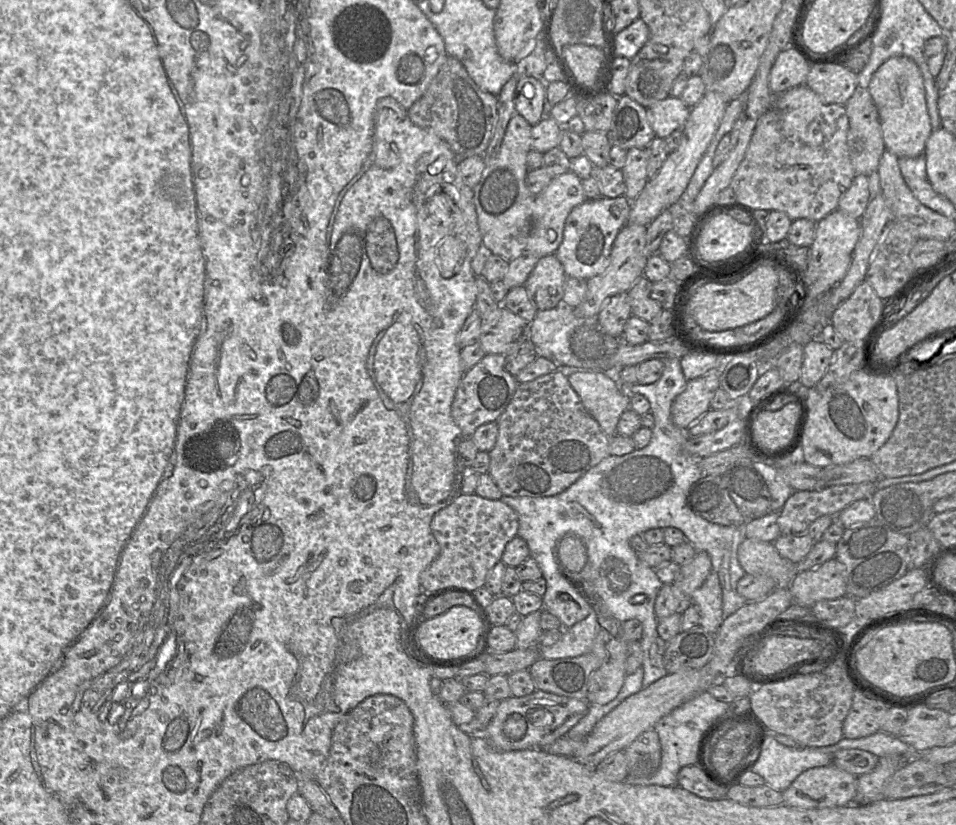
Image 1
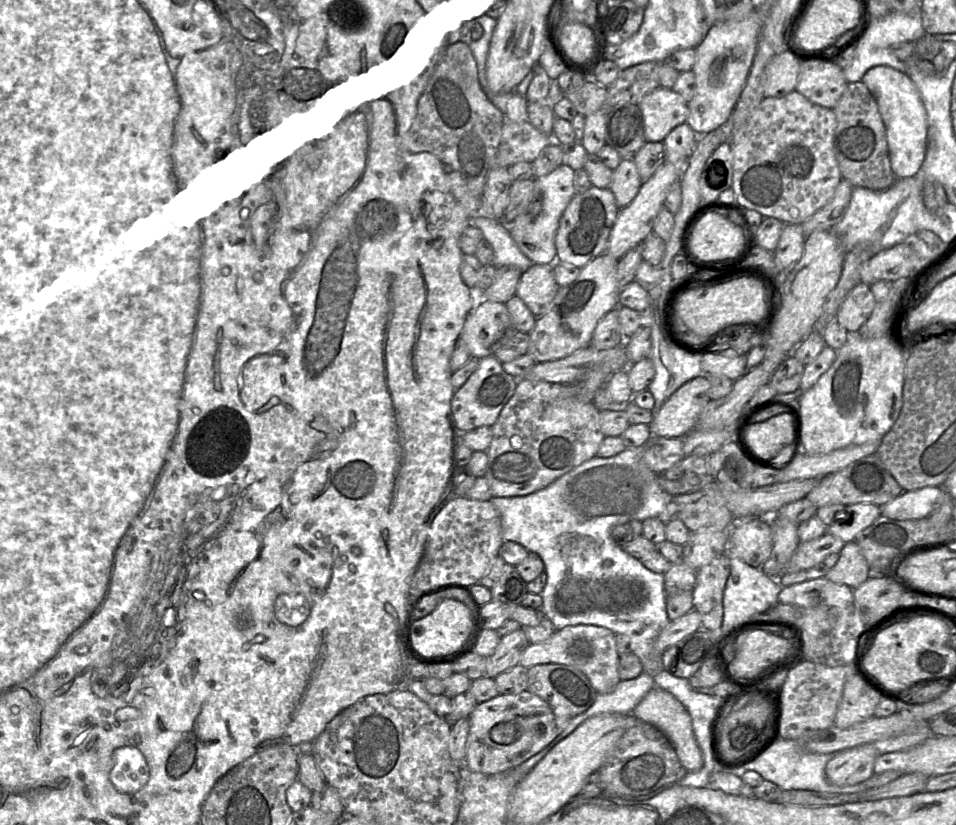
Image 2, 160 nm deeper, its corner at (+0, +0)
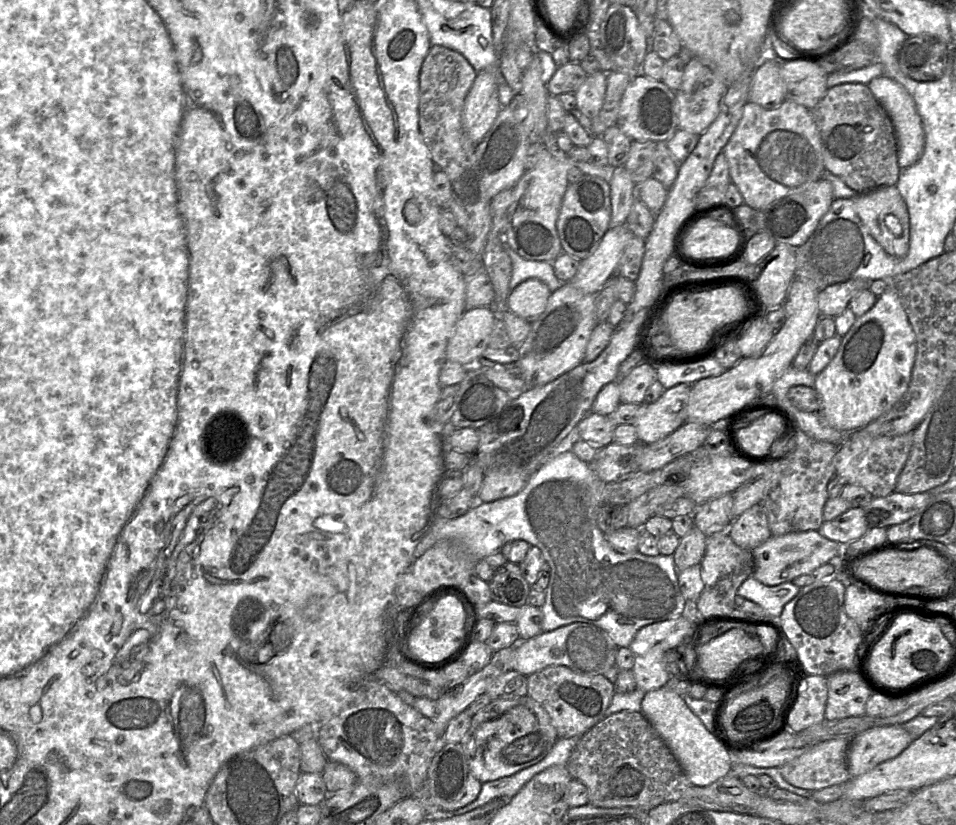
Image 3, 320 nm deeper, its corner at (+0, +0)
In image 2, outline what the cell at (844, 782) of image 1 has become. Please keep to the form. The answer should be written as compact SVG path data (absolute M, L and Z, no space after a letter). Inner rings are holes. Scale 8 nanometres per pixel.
M873 743L834 753L826 764L825 775L837 786L858 784L874 774L874 763L880 754Z

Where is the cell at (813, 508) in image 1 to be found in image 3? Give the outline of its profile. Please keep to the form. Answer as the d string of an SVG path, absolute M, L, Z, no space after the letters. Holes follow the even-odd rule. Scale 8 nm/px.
M856 430L839 446L834 457L835 475L850 484L864 487L873 497L883 497L895 490L896 481L903 470L912 447L912 432L896 436L874 436Z

